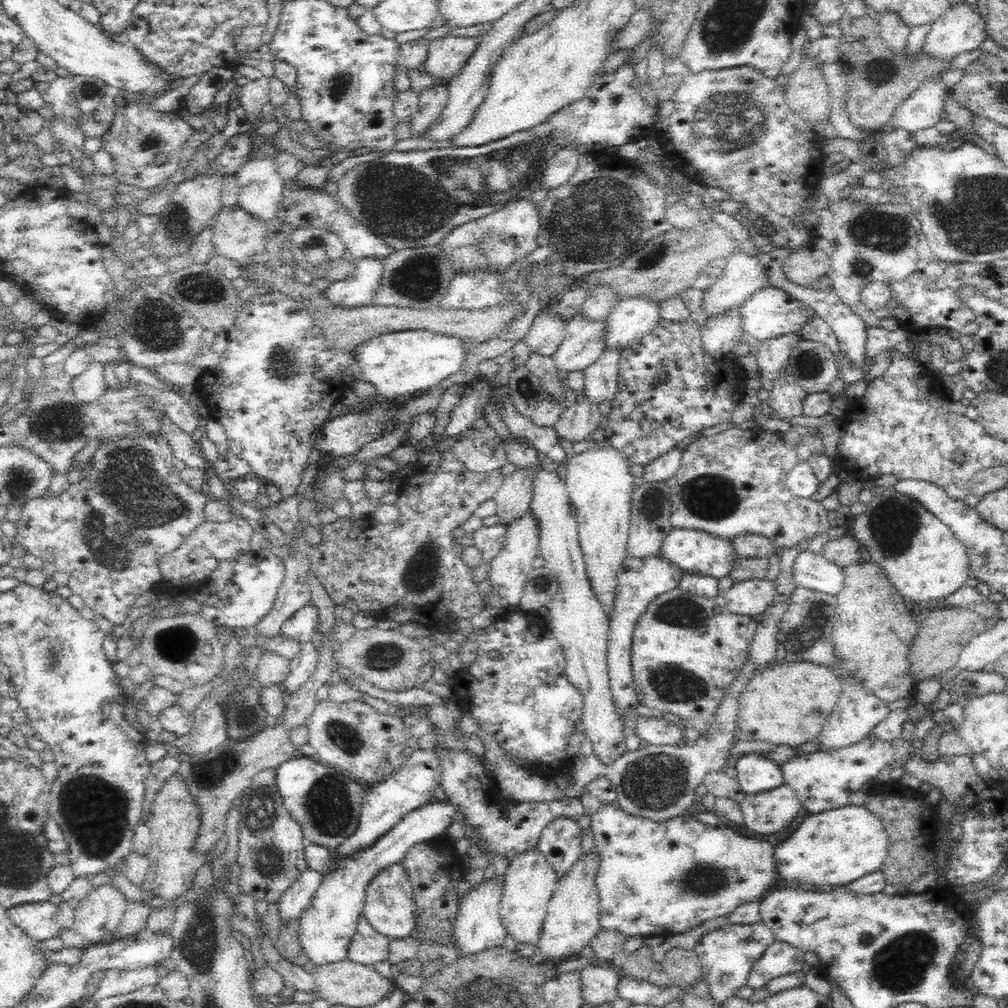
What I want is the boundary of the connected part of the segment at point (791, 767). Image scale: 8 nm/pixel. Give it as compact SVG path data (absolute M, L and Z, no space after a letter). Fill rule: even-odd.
M874 734L846 748L828 752L817 751L798 755L781 766L784 784L791 786L808 812L824 812L848 804L848 796L873 781L878 772L894 763L894 748L891 740L878 739Z

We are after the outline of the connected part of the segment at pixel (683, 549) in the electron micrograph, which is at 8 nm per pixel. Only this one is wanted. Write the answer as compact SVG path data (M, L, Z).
M673 528L668 532L660 553L666 560L676 564L683 571L683 574L699 574L716 579L728 576L732 563L737 559L731 540L718 538L702 530L686 528Z

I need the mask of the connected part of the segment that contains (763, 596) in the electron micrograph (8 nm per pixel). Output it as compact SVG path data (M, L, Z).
M750 579L733 583L730 589L721 592L730 612L742 616L757 616L772 604L776 596L773 580Z

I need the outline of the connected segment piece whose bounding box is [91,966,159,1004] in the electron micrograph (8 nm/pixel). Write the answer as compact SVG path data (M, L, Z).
M154 966L140 970L108 970L105 973L104 978L99 981L95 994L91 997L94 1004L100 999L128 994L142 986L152 986L159 982L157 968Z

